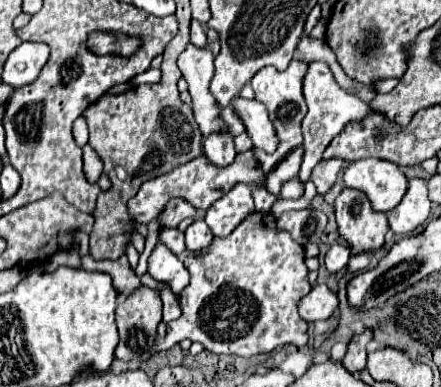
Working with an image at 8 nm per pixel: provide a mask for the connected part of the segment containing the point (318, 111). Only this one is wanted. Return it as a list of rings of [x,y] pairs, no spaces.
[[[310,62],[310,64],[308,64],[308,72],[306,72],[306,76],[304,76],[304,98],[306,98],[306,104],[308,104],[308,112],[306,112],[304,120],[302,120],[304,160],[302,160],[300,174],[298,174],[300,182],[306,182],[306,180],[310,178],[312,168],[322,160],[322,152],[326,150],[326,146],[336,138],[336,134],[338,134],[346,124],[350,124],[350,122],[358,122],[358,120],[362,120],[362,118],[366,118],[366,116],[370,114],[370,106],[368,106],[366,102],[362,102],[360,98],[356,98],[356,96],[344,92],[344,90],[336,84],[336,80],[334,80],[334,76],[332,76],[328,64],[324,64],[324,62]]]

